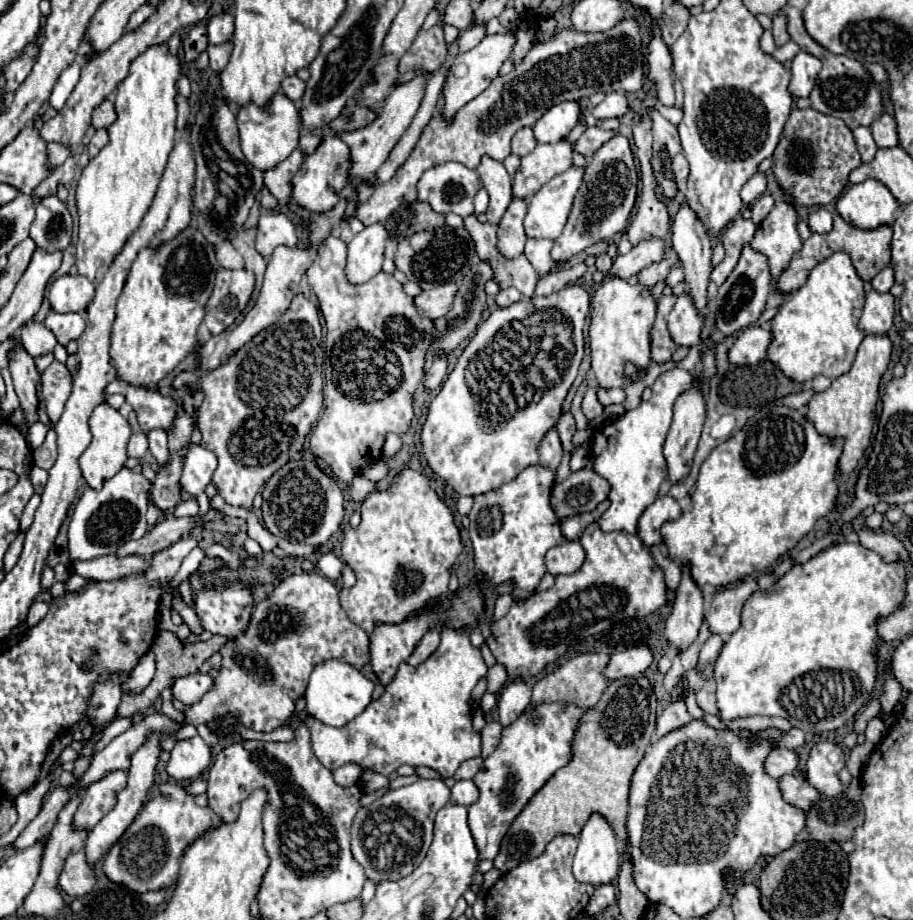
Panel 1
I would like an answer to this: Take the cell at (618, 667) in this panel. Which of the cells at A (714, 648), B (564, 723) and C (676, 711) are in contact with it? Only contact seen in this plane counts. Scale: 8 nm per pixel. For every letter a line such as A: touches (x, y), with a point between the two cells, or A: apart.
A: apart
B: apart
C: apart

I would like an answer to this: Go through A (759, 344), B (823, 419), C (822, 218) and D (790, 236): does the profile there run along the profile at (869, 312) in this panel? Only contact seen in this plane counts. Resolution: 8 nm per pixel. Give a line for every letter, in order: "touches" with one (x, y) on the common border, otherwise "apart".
A: apart
B: touches (876, 333)
C: apart
D: apart

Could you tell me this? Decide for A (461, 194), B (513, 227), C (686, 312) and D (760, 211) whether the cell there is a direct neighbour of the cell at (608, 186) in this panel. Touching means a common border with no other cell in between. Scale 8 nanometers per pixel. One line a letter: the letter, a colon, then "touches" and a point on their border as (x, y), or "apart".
A: apart
B: apart
C: apart
D: apart

